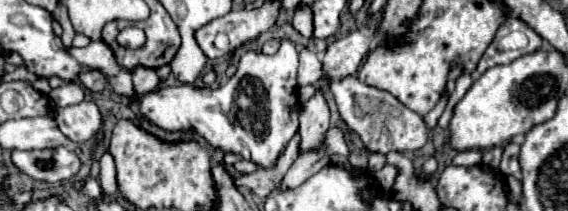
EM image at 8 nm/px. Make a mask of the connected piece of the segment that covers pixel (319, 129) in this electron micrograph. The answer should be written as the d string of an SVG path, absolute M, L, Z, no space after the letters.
M316 91L316 95L302 105L300 111L300 153L304 151L320 151L324 147L324 137L330 127L330 111L328 103L324 99L322 91Z

